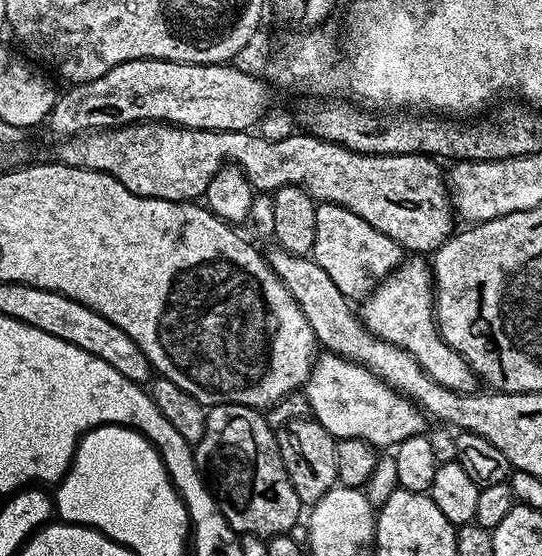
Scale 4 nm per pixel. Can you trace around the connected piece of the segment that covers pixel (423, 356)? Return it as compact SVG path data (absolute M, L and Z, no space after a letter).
M412 255L401 261L400 266L393 273L381 281L379 287L374 292L368 294L363 302L364 306L359 306L358 316L364 325L379 341L390 343L402 351L406 351L415 359L420 366L442 387L446 387L455 393L474 393L478 389L478 378L472 372L469 358L465 356L459 348L447 345L442 339L440 330L436 327L436 306L434 304L434 282L432 279L431 264L423 256Z

